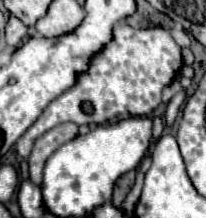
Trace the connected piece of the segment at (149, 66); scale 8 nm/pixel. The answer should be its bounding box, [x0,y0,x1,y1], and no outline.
[16,22,180,158]

